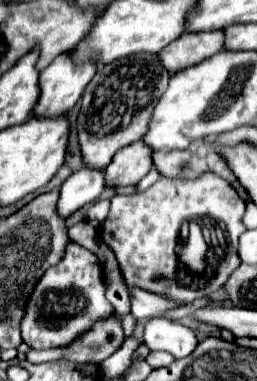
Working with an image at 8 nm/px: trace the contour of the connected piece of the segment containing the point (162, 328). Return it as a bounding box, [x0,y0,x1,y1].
[145,318,199,358]

